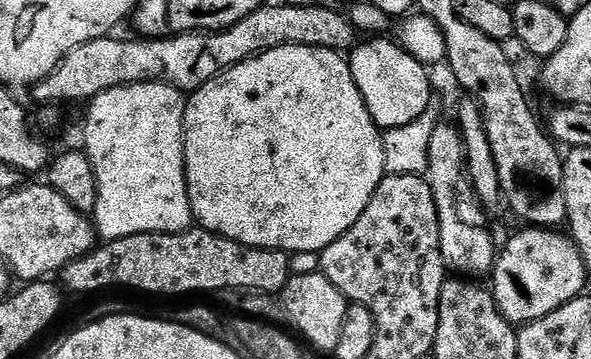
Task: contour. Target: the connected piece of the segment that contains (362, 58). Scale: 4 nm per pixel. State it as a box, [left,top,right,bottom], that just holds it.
[348,37,432,129]

